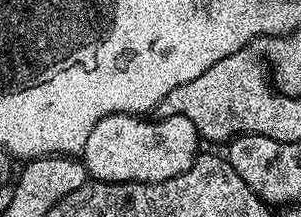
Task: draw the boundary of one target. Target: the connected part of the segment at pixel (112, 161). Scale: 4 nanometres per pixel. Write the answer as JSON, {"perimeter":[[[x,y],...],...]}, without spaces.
{"perimeter":[[[110,117],[107,119],[101,119],[97,123],[95,129],[91,129],[91,137],[89,138],[89,145],[87,148],[87,166],[89,168],[89,174],[93,177],[101,178],[104,183],[154,183],[155,181],[163,181],[164,179],[170,179],[175,177],[179,173],[183,173],[193,164],[193,160],[197,158],[199,154],[199,136],[195,125],[191,121],[187,121],[187,117],[167,117],[166,119],[154,118],[153,123],[121,123],[125,121],[118,121],[116,118]]]}

